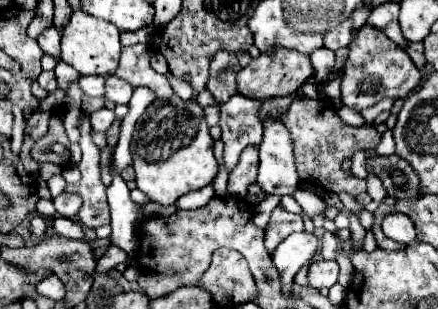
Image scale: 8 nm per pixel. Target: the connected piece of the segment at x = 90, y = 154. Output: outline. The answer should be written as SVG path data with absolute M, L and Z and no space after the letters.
M80 112L78 116L80 124L80 148L82 148L82 160L78 164L82 172L82 180L76 186L66 186L66 194L78 194L82 198L82 206L78 210L78 220L88 228L100 228L104 224L110 224L110 210L106 202L104 184L100 180L100 150L92 142L92 130L90 130L90 118L86 112Z

